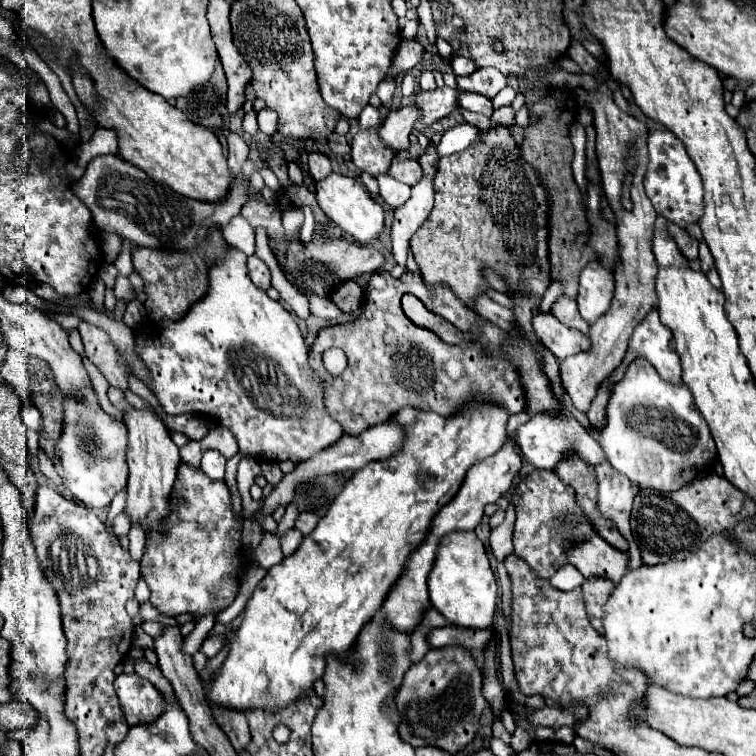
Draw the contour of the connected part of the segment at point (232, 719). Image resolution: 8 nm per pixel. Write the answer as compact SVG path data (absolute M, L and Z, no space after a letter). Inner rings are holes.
M215 710L213 714L215 714L217 724L223 728L227 738L231 740L233 748L237 752L243 752L245 746L251 742L251 734L249 734L249 726L247 726L245 714L229 712L229 710Z

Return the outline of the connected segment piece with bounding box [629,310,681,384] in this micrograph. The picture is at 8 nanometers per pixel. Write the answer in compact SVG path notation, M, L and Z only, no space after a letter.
M651 310L637 326L635 326L635 332L631 334L629 338L629 348L637 352L637 356L649 360L653 364L653 368L657 370L657 374L667 380L667 382L673 382L673 384L679 384L681 382L681 360L679 356L675 354L675 350L671 348L671 330L661 324L659 316L657 316L657 310Z

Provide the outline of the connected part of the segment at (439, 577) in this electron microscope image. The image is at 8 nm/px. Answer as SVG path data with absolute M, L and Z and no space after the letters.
M451 532L441 540L437 560L429 572L431 606L439 610L449 624L461 628L491 628L495 622L497 582L487 554L475 532Z

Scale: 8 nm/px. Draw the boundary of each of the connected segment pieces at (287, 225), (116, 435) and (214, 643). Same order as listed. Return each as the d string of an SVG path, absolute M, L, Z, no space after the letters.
M295 208L293 210L283 211L282 224L285 230L285 238L291 239L295 234L294 227L301 227L304 222L304 214L301 209Z
M89 392L83 402L65 396L63 406L65 406L65 428L57 448L61 460L61 468L57 468L57 472L65 480L67 490L83 506L93 510L105 508L111 504L113 496L127 484L127 464L125 464L127 428L123 422L113 420L101 410L93 392Z
M217 636L217 638L205 638L205 642L203 642L203 646L201 646L201 650L211 658L211 656L215 656L217 652L221 652L223 650L223 646L225 646L225 640L227 640L227 636Z

